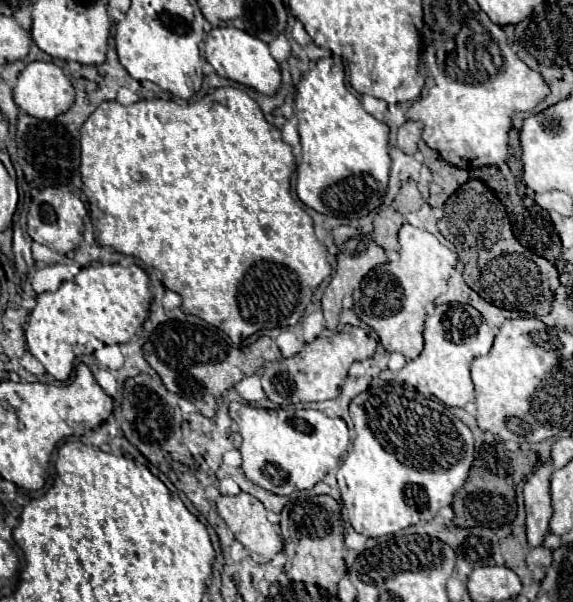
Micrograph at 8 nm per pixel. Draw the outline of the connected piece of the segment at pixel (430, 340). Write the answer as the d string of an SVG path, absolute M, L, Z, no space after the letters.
M451 303L435 307L435 313L425 321L425 349L413 361L409 361L399 373L397 379L413 385L421 395L433 395L449 407L465 407L475 399L473 383L469 375L469 365L475 357L487 355L493 339L491 327L483 321L481 313L471 305Z

